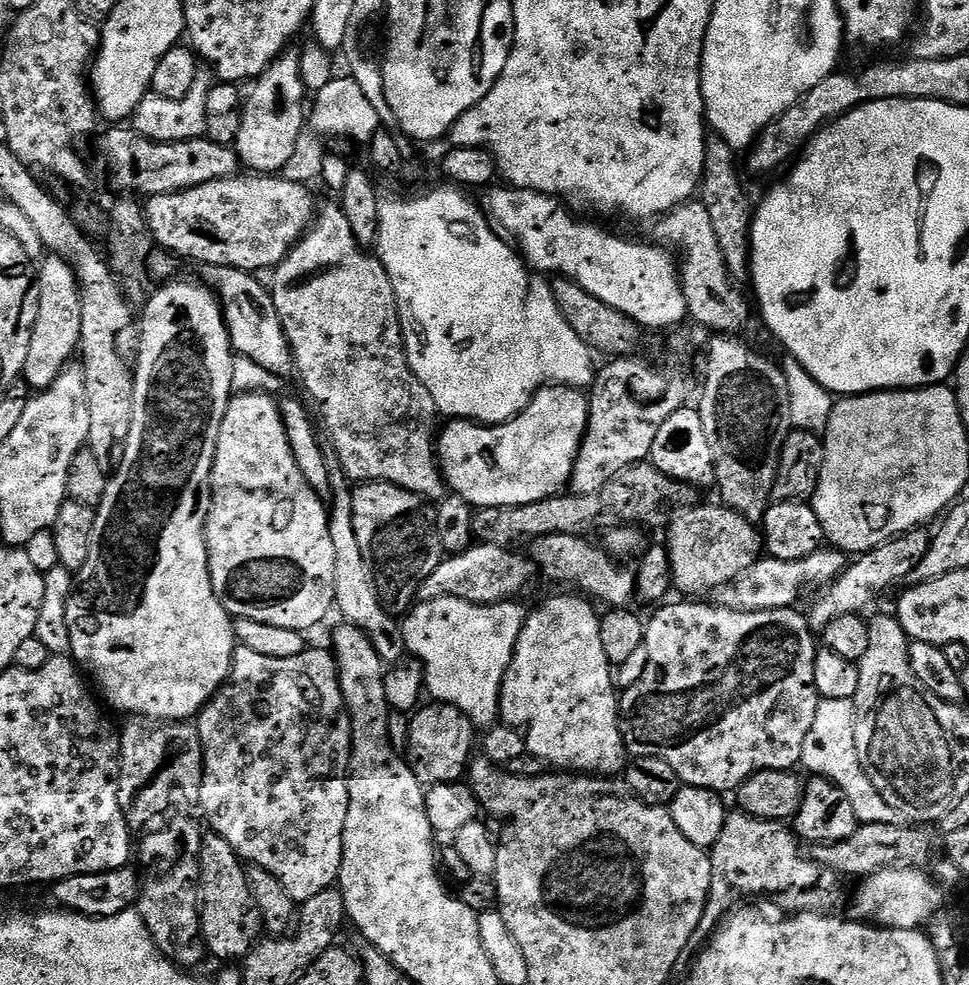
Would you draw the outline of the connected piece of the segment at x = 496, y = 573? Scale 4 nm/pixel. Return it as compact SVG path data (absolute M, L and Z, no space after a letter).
M473 543L471 547L456 555L445 555L440 561L438 570L426 578L420 587L421 601L437 600L438 598L458 598L471 604L502 604L512 602L516 596L535 576L538 569L527 555L511 547L503 548L493 544Z

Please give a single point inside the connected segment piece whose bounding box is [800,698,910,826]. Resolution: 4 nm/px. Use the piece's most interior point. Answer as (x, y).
(829, 753)

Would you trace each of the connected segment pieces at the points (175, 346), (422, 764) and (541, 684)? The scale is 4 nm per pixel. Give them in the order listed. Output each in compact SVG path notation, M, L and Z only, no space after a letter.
M173 279L171 282L165 283L163 285L165 288L158 289L149 298L148 305L144 308L144 317L141 315L138 320L140 350L136 354L136 363L134 365L136 374L136 381L134 382L134 422L130 426L130 438L126 438L126 454L122 454L122 462L118 465L116 471L109 475L106 494L102 494L102 502L95 508L96 521L94 522L94 534L92 535L92 544L88 547L90 558L86 558L86 566L82 566L82 570L78 573L78 587L73 591L70 599L68 599L68 606L66 608L66 626L70 630L70 646L72 647L70 653L71 659L75 660L77 665L87 673L90 680L90 675L92 675L93 681L91 680L91 683L95 685L98 692L98 687L100 687L101 693L99 692L99 695L103 697L106 704L106 699L108 699L109 705L107 704L107 707L109 709L111 709L110 707L117 708L120 712L129 712L127 715L132 718L147 718L153 722L188 722L199 716L200 711L212 701L212 697L215 696L216 691L228 679L228 675L232 669L232 659L238 647L233 617L229 616L228 611L222 606L222 602L212 585L210 566L208 565L208 547L206 546L206 538L204 537L204 532L208 529L208 515L212 510L212 467L214 466L214 454L216 453L216 443L218 442L218 430L222 430L222 418L226 418L228 404L232 401L234 395L234 376L232 380L232 358L234 359L234 351L229 340L227 326L224 324L224 309L221 308L221 301L218 299L217 293L211 288L212 293L206 285L195 284L192 280L175 280Z
M439 702L426 704L417 707L410 716L410 742L406 753L410 770L425 786L463 781L474 756L472 747L478 744L478 729L470 717L454 706Z
M572 595L576 596L552 596L525 615L520 637L512 651L512 661L500 684L499 719L511 728L520 729L524 733L527 752L542 758L545 765L557 764L560 767L557 769L572 774L612 778L623 773L626 767L614 668L608 663L606 650L602 650L598 612L583 595Z

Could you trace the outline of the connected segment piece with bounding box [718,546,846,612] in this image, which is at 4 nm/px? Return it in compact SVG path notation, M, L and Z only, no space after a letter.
M832 546L819 548L814 554L801 560L761 558L754 566L750 566L750 570L746 570L746 574L739 580L735 580L733 584L725 584L719 589L718 600L725 608L740 608L744 612L790 608L797 603L796 599L807 588L812 588L815 584L820 584L819 586L831 584L845 567L845 553Z

